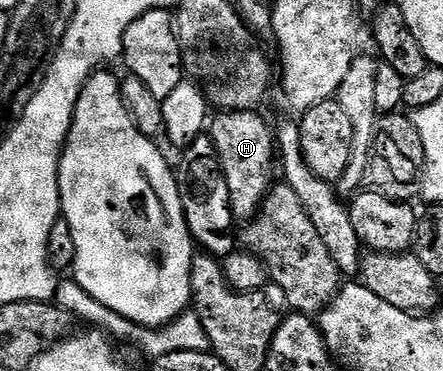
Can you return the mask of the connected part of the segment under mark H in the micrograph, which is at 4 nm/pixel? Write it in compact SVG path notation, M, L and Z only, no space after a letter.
M221 111L214 121L212 118L207 129L227 179L234 218L241 223L248 223L256 217L257 210L275 184L275 133L261 115L257 111Z

